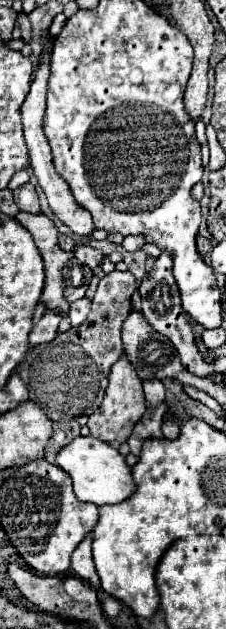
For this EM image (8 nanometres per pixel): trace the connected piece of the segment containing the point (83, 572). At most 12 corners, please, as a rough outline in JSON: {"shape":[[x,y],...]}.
{"shape":[[92,534],[72,554],[72,570],[92,588],[100,588],[100,578],[92,562]]}

